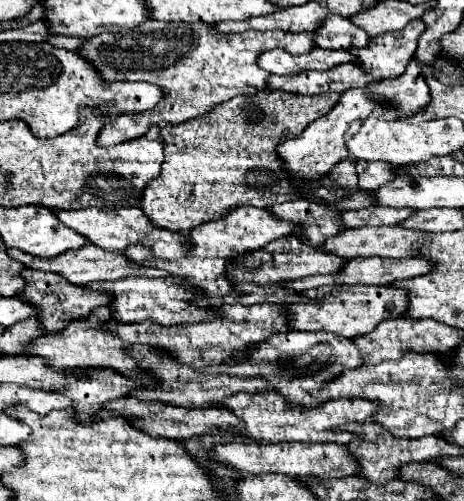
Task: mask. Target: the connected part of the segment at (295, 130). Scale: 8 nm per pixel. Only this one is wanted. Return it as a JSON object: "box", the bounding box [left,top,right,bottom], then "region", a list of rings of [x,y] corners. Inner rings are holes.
{"box":[141,91,339,231],"region":[[[261,91],[255,95],[237,95],[231,101],[215,105],[205,115],[189,119],[185,123],[161,127],[165,161],[161,175],[153,179],[143,191],[141,211],[159,229],[189,231],[205,221],[221,219],[225,213],[231,213],[235,207],[241,205],[269,207],[303,197],[303,193],[295,193],[289,189],[289,175],[281,169],[281,161],[275,153],[275,147],[285,139],[301,135],[307,123],[329,113],[337,101],[339,101],[337,93],[325,93],[319,97],[301,97],[281,91]]]}

